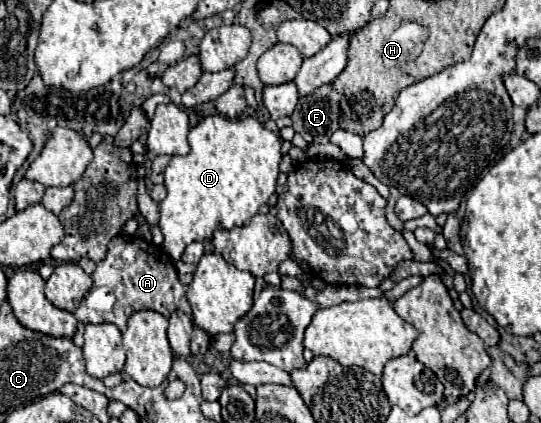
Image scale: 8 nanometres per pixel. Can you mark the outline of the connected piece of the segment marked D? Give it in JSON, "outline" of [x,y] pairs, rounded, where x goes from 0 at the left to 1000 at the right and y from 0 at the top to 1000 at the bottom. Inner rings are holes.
{"outline":[[[410,272],[381,277],[373,291],[351,305],[348,314],[351,362],[340,371],[318,371],[303,404],[303,442],[311,452],[307,470],[296,480],[292,537],[303,556],[303,593],[329,617],[340,598],[340,584],[355,570],[392,565],[399,541],[429,541],[458,532],[462,518],[477,504],[484,485],[495,480],[499,461],[510,452],[514,390],[521,381],[518,324],[492,305],[477,281],[418,281]]]}

